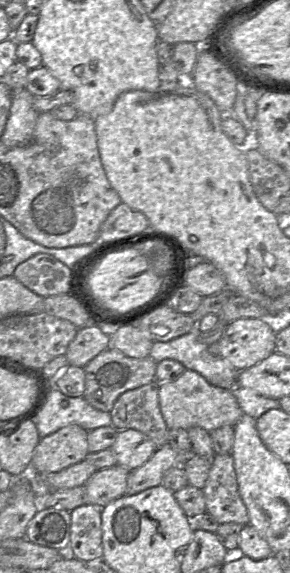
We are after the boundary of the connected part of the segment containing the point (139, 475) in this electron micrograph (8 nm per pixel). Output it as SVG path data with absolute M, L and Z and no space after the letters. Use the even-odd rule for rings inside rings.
M169 444L158 448L145 464L129 472L124 495L134 495L161 485L169 469L184 467L194 456L192 450L175 450Z

